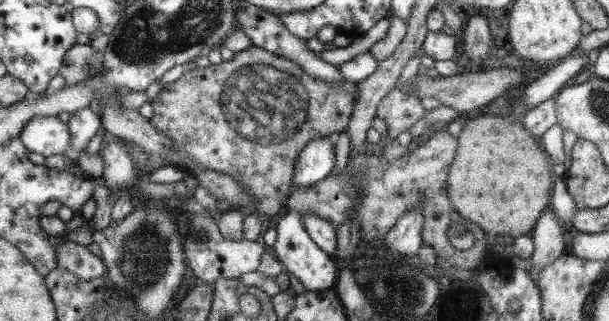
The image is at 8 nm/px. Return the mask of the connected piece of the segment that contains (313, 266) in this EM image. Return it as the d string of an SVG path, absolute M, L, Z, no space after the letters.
M289 210L275 224L276 237L272 244L276 260L285 266L287 273L295 276L305 291L324 291L335 282L335 264L327 258L327 253L308 235L301 220L301 214Z

